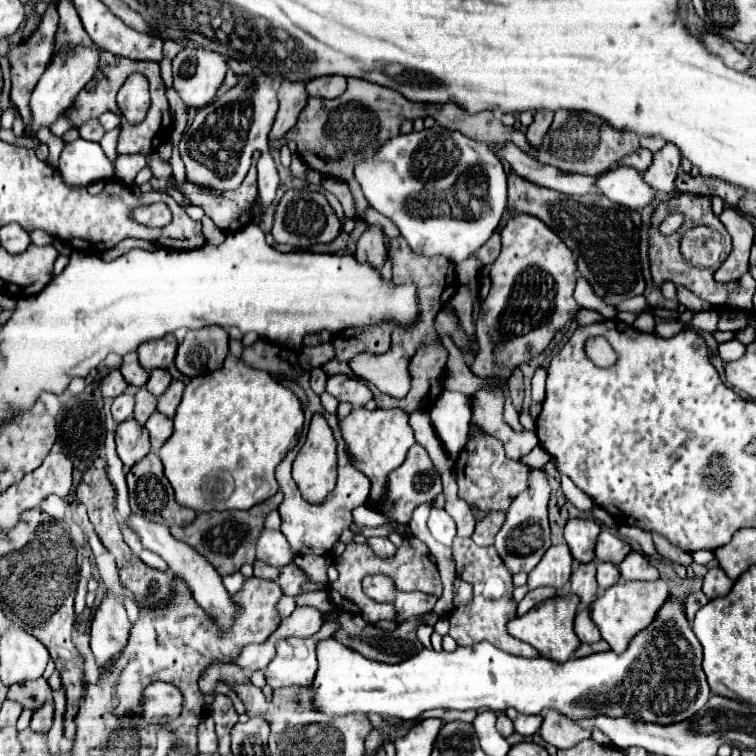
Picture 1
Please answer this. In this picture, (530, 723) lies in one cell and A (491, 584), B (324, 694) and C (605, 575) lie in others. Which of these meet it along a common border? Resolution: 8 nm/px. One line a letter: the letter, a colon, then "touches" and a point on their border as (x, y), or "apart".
A: apart
B: touches (522, 712)
C: apart

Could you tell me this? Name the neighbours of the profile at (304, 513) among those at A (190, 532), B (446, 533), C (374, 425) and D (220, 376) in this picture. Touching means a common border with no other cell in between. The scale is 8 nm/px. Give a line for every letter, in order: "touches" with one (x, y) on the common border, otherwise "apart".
A: touches (282, 499)
B: apart
C: touches (353, 462)
D: touches (275, 475)

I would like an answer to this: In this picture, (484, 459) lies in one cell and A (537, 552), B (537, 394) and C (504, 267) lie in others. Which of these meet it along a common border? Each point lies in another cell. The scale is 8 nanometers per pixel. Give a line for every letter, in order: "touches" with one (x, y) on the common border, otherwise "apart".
A: touches (521, 492)
B: apart
C: touches (497, 439)

